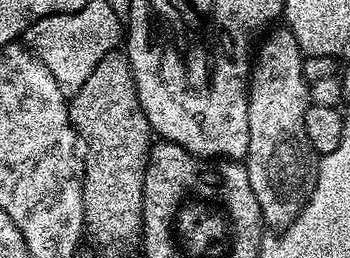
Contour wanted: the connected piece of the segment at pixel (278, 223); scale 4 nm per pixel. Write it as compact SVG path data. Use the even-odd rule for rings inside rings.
M284 26L271 32L263 37L264 45L262 40L250 68L250 142L246 167L263 223L272 227L269 229L283 230L303 210L314 183L314 153L304 125L304 115L310 103L310 85L304 77L305 55L300 51L294 34Z

